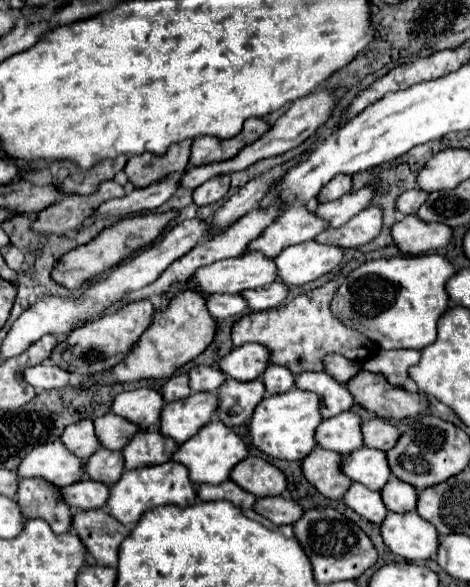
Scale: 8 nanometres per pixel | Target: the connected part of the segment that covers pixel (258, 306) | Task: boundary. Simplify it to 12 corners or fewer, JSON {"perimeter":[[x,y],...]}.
{"perimeter":[[288,286],[244,290],[250,310],[272,310],[288,298]]}

